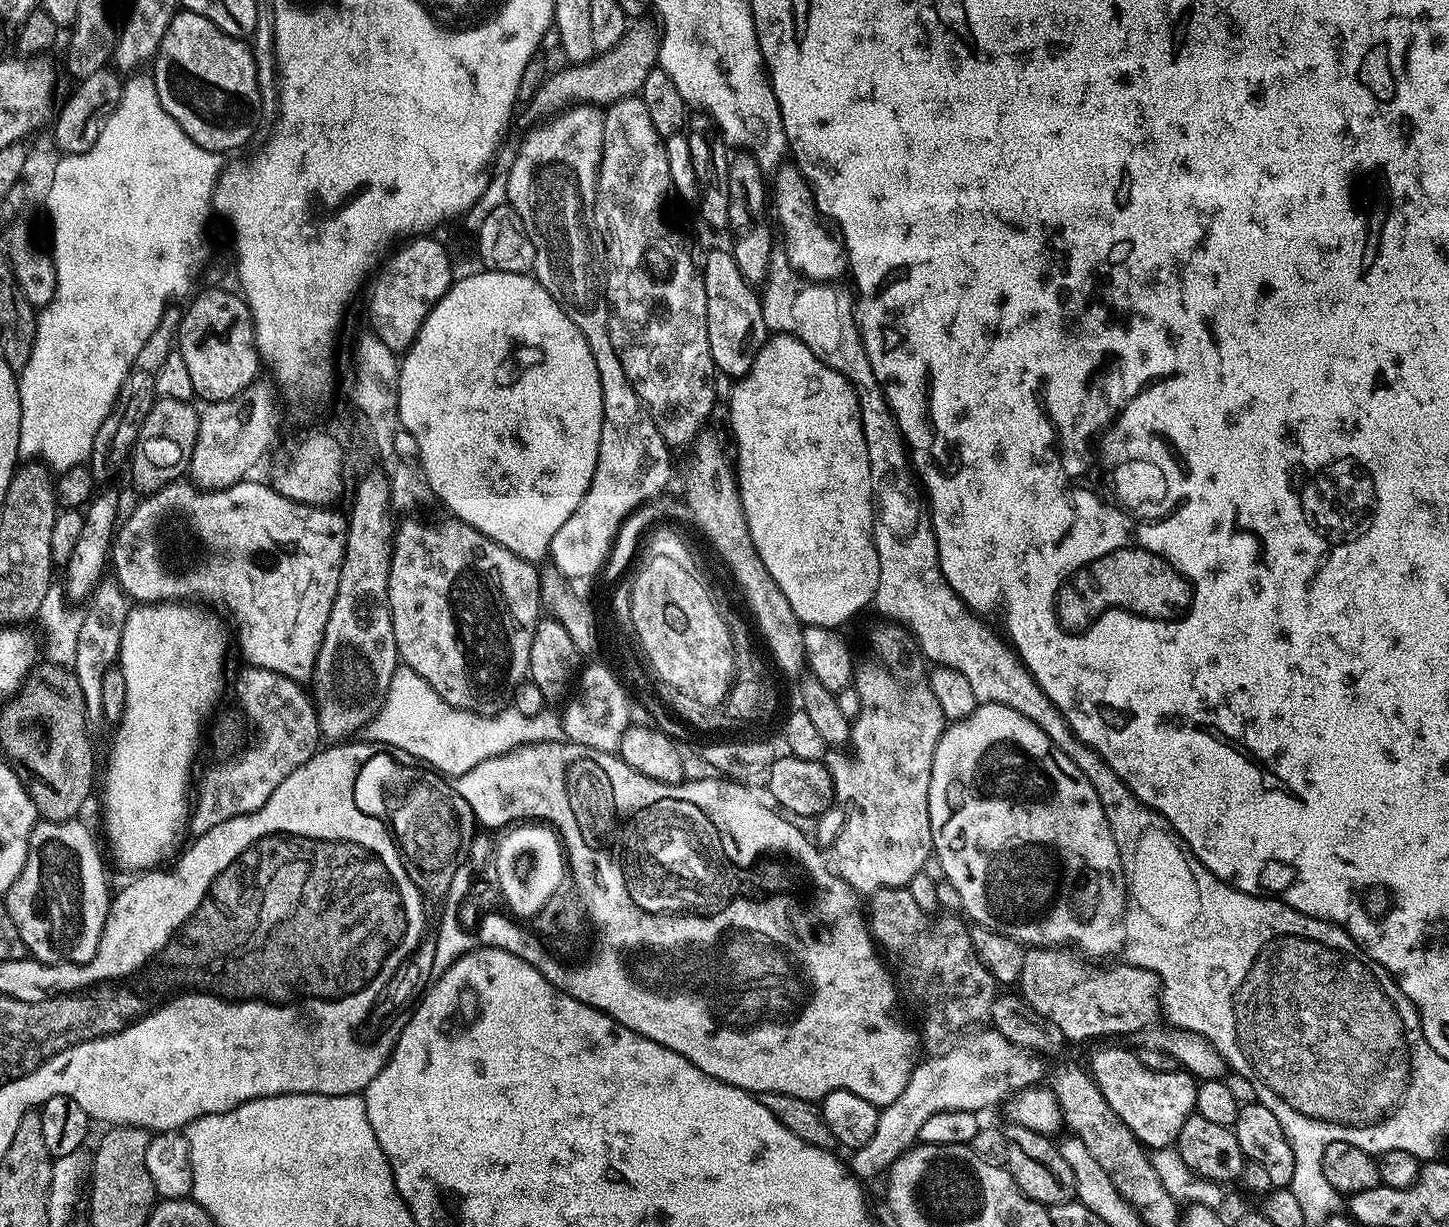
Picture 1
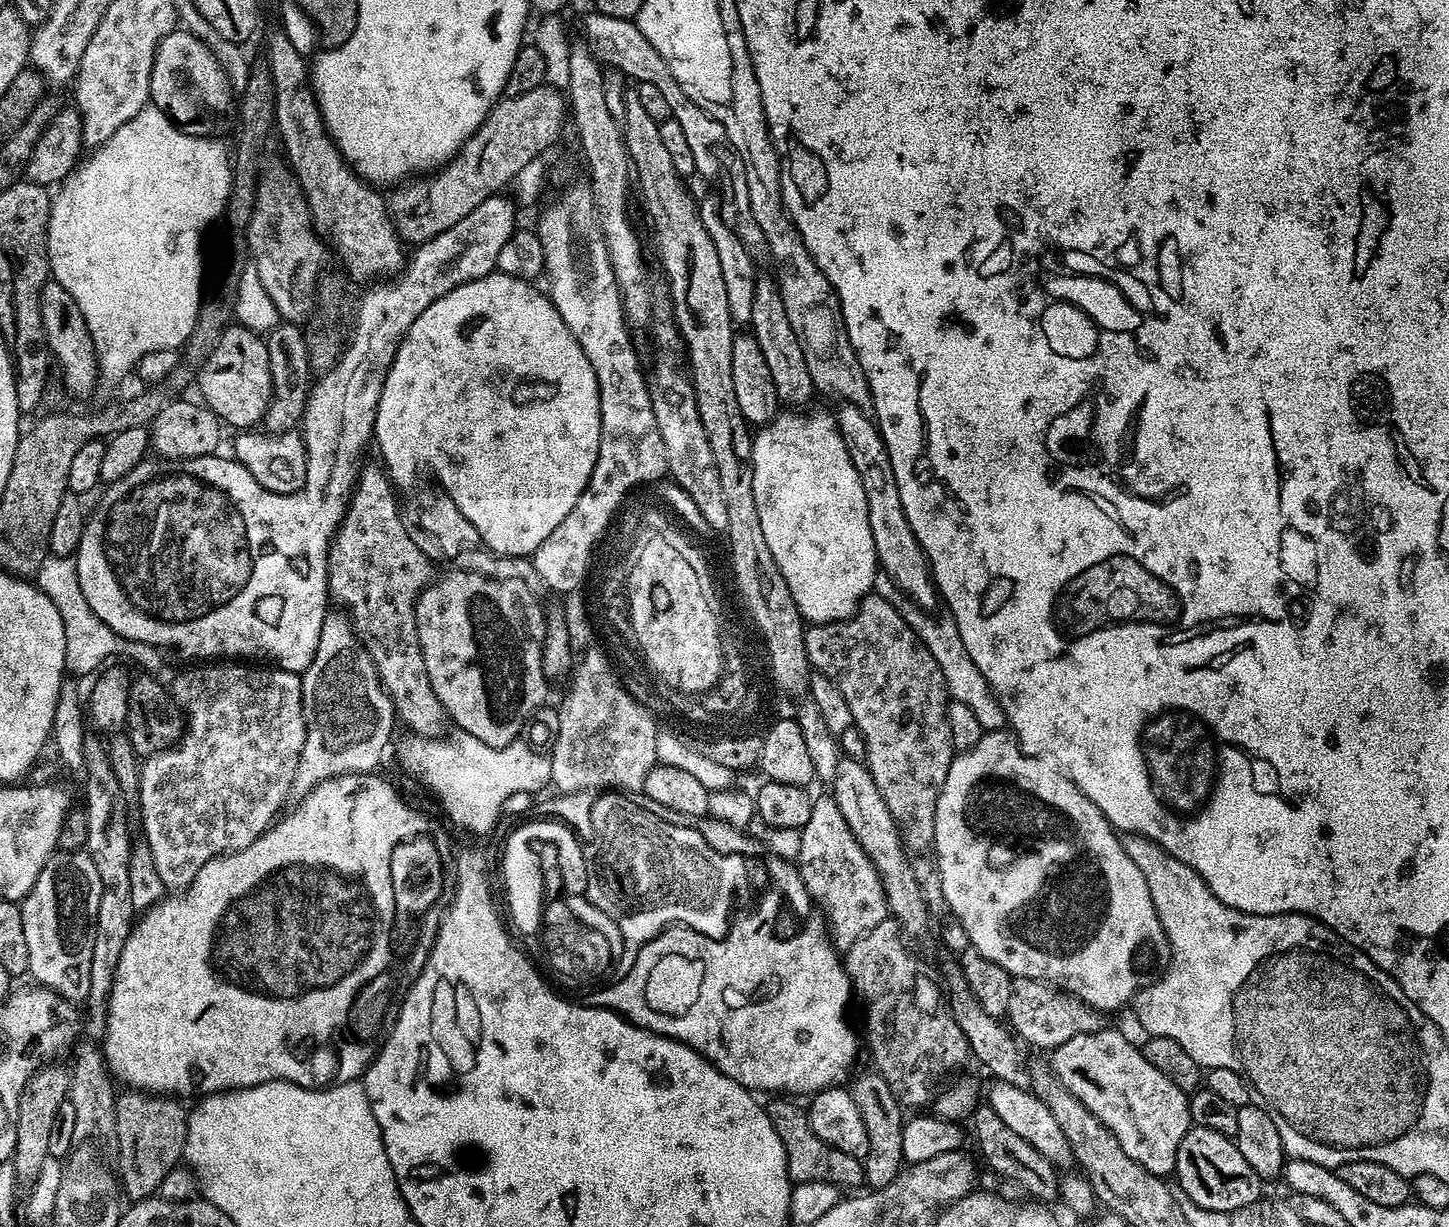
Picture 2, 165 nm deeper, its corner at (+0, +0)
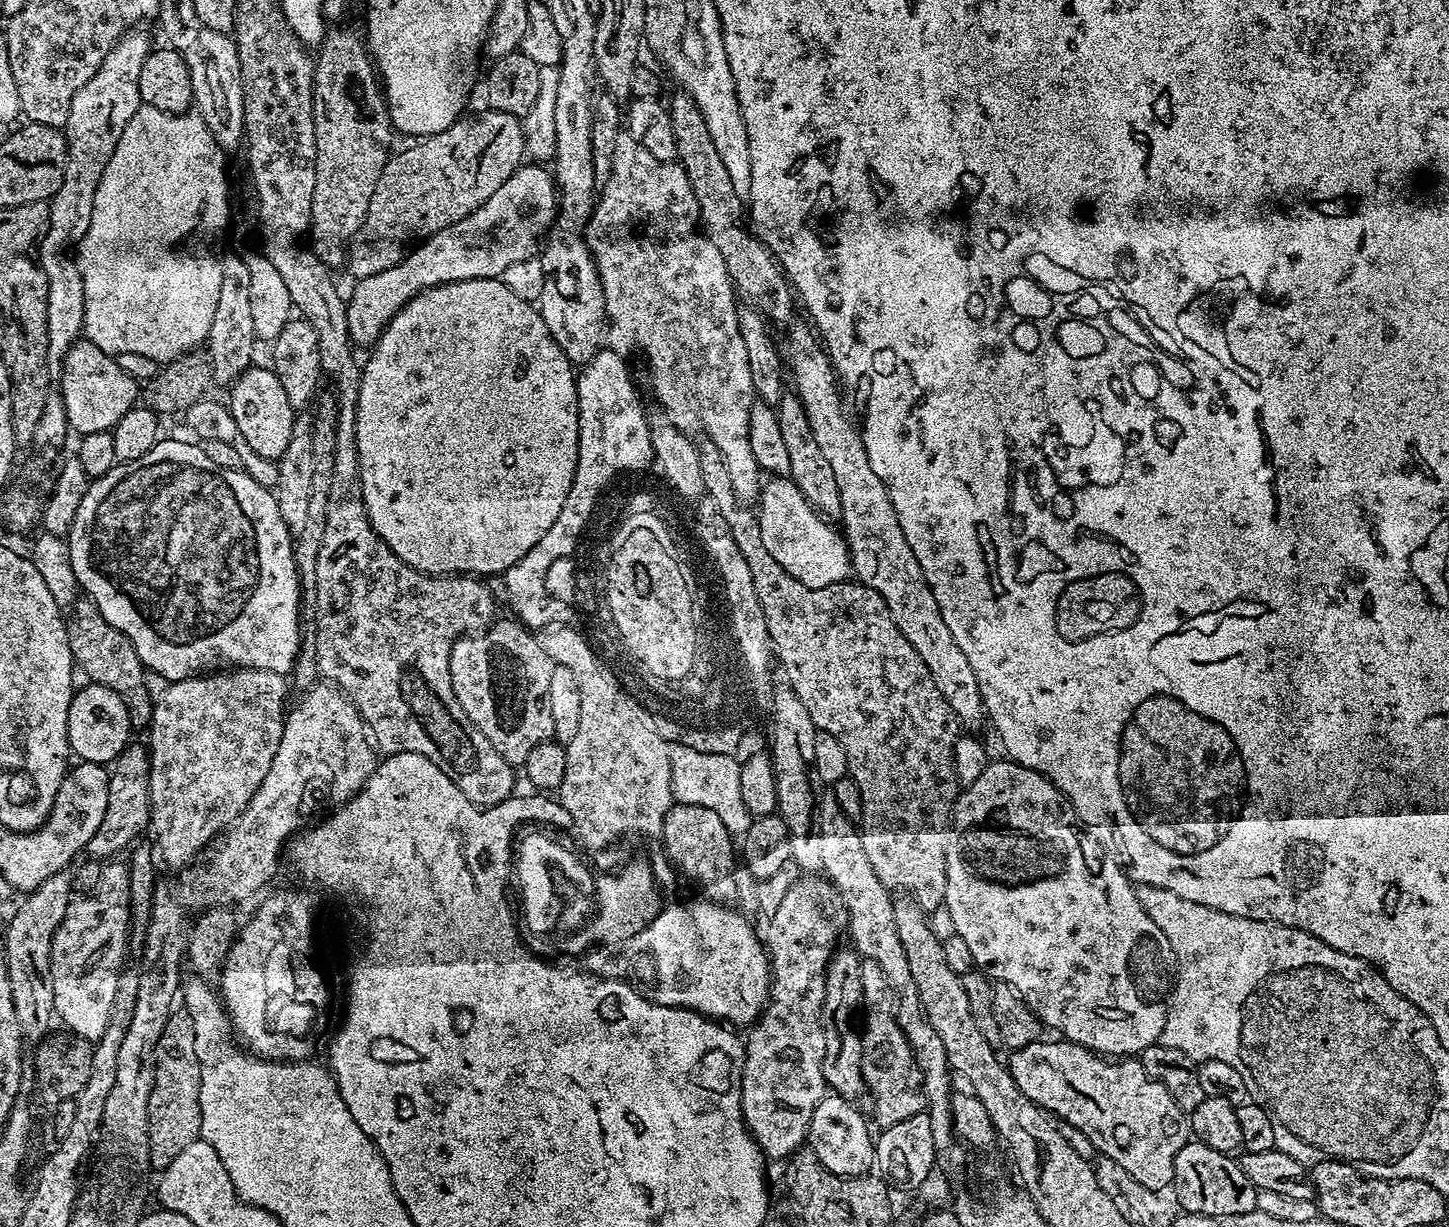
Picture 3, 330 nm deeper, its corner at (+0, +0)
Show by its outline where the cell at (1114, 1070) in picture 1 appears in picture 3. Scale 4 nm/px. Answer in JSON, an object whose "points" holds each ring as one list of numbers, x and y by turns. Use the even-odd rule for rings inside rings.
{"points":[[1041,1038,1030,1046,1022,1046,1007,1057,1006,1067,1014,1078,1018,1090,1051,1114,1057,1121,1076,1126,1086,1134,1099,1155,1110,1158,1142,1186,1163,1193,1175,1178,1175,1159,1178,1152,1190,1141,1190,1120,1185,1112,1170,1098,1170,1090,1146,1074,1139,1059,1120,1058,1109,1062,1105,1057,1091,1052,1081,1044,1072,1044,1063,1038]]}

